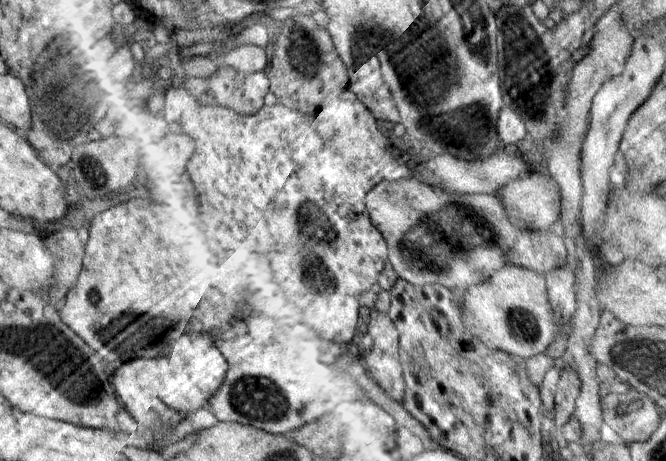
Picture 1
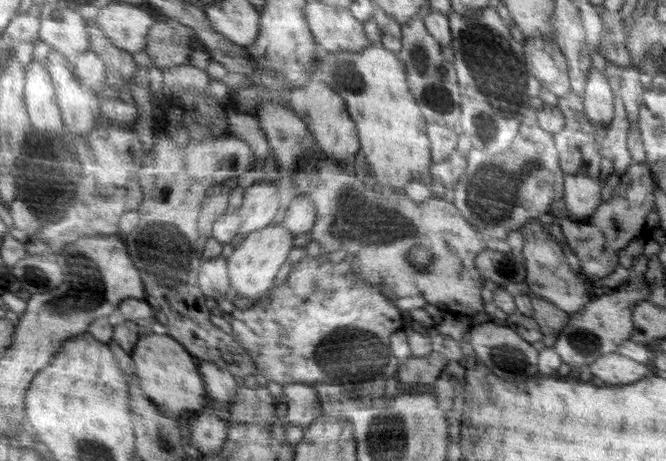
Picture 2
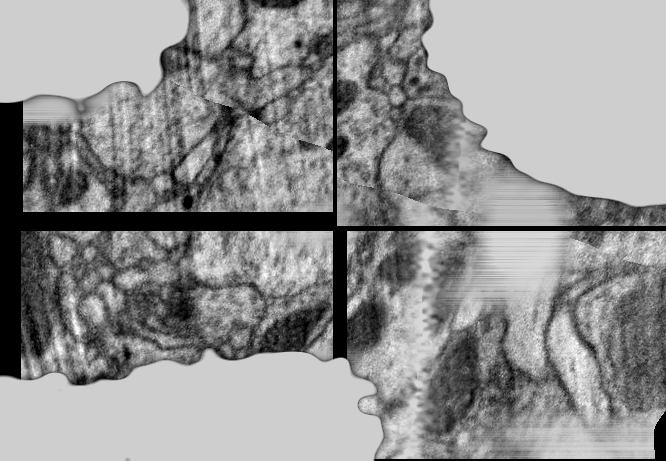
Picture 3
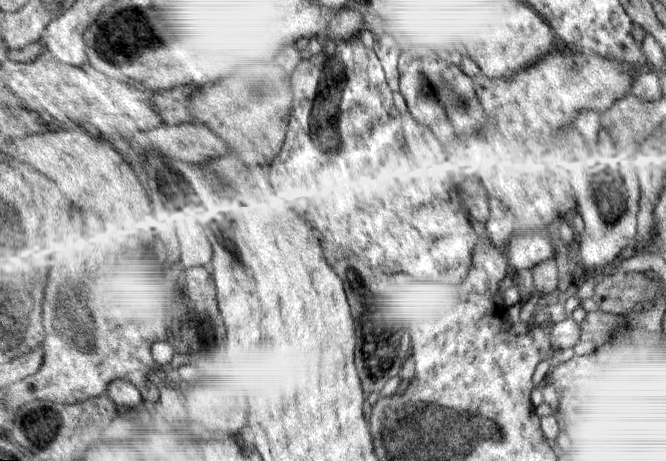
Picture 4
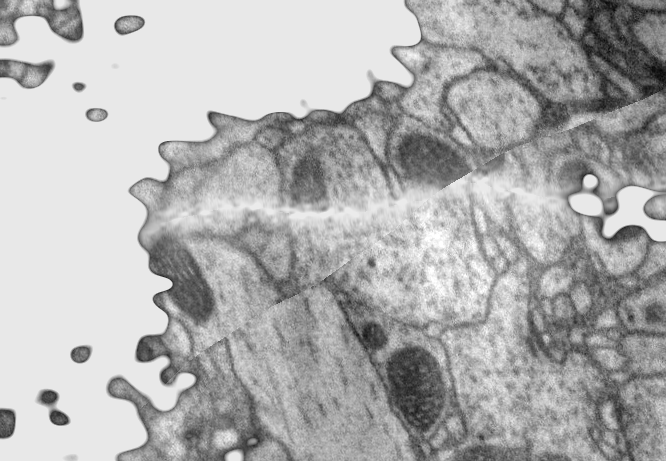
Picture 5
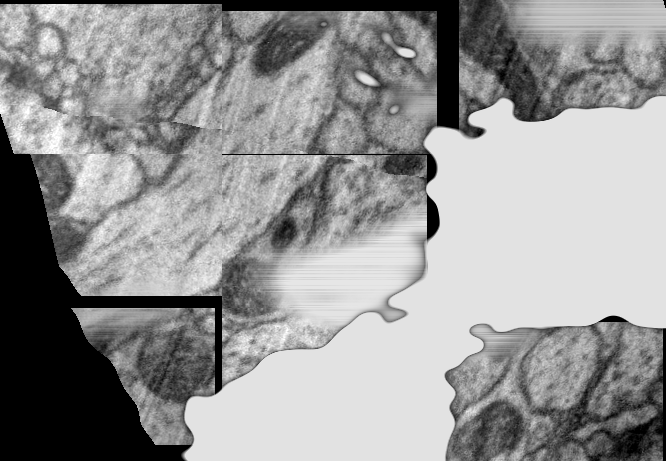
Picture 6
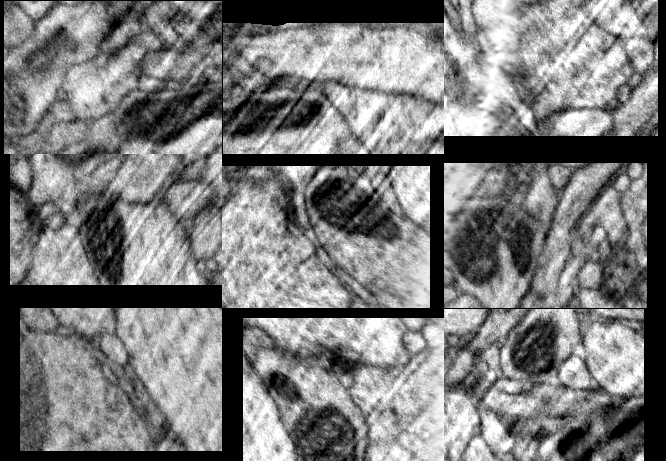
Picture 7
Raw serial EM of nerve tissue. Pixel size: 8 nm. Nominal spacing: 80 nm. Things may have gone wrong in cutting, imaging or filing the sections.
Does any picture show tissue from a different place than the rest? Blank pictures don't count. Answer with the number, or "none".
2

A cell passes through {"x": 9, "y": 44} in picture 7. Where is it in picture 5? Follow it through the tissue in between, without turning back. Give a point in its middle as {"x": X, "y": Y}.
{"x": 42, "y": 10}

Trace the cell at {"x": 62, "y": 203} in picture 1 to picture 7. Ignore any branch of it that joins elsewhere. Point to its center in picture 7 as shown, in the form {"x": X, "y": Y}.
{"x": 623, "y": 362}

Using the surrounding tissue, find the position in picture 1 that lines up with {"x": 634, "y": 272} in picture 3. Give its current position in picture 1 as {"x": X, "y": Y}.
{"x": 659, "y": 185}

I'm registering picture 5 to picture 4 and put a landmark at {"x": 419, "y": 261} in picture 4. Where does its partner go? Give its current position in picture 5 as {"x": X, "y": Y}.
{"x": 443, "y": 311}

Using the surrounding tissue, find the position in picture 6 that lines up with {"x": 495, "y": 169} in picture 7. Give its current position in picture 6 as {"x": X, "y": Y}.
{"x": 558, "y": 436}

